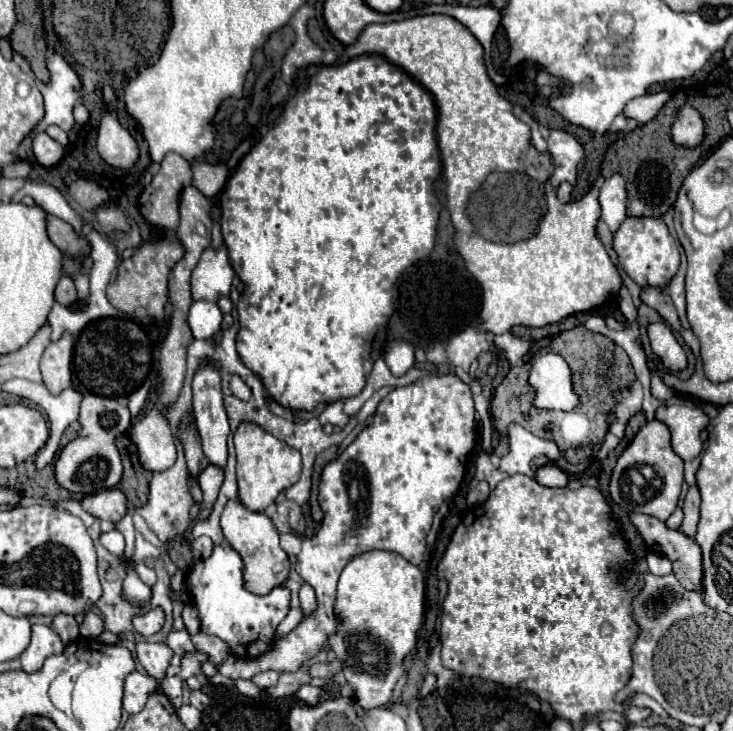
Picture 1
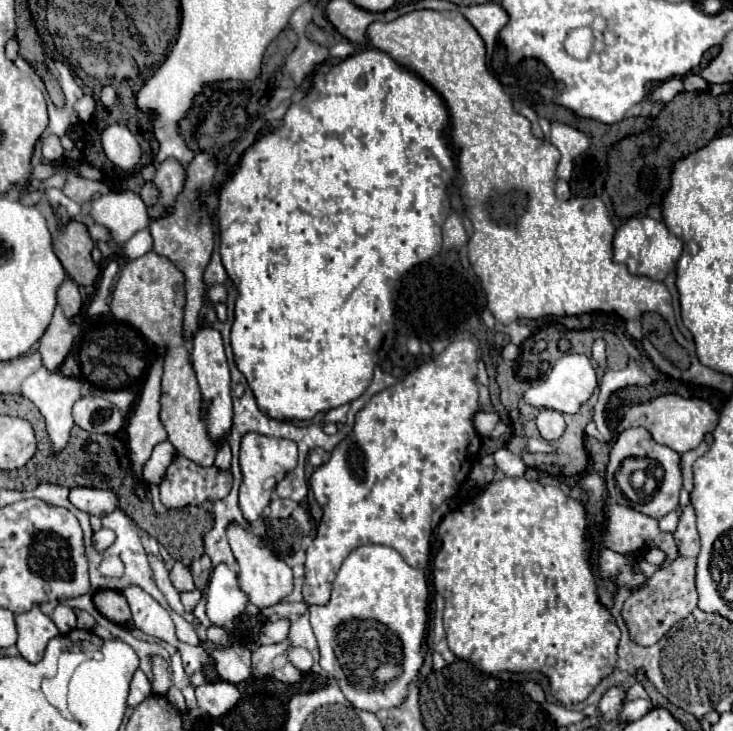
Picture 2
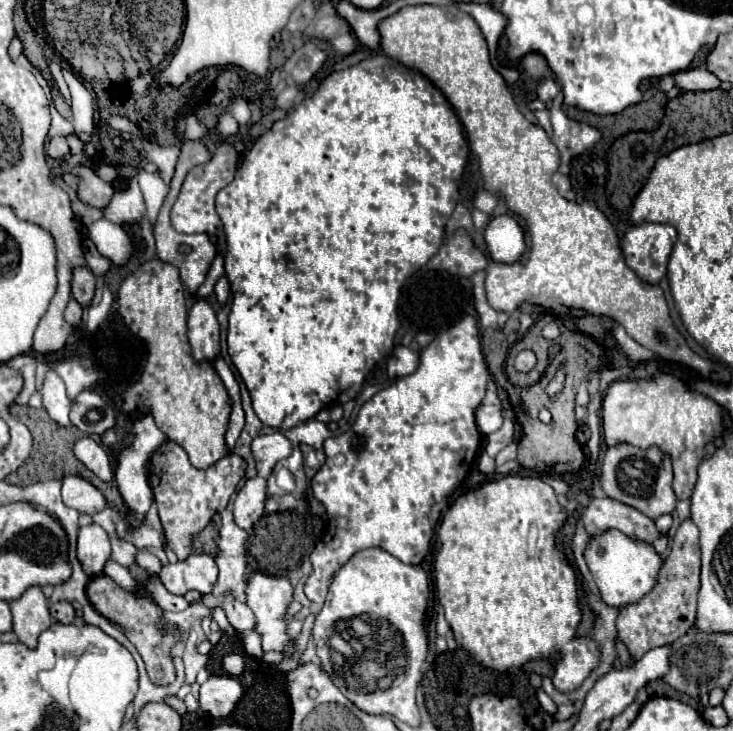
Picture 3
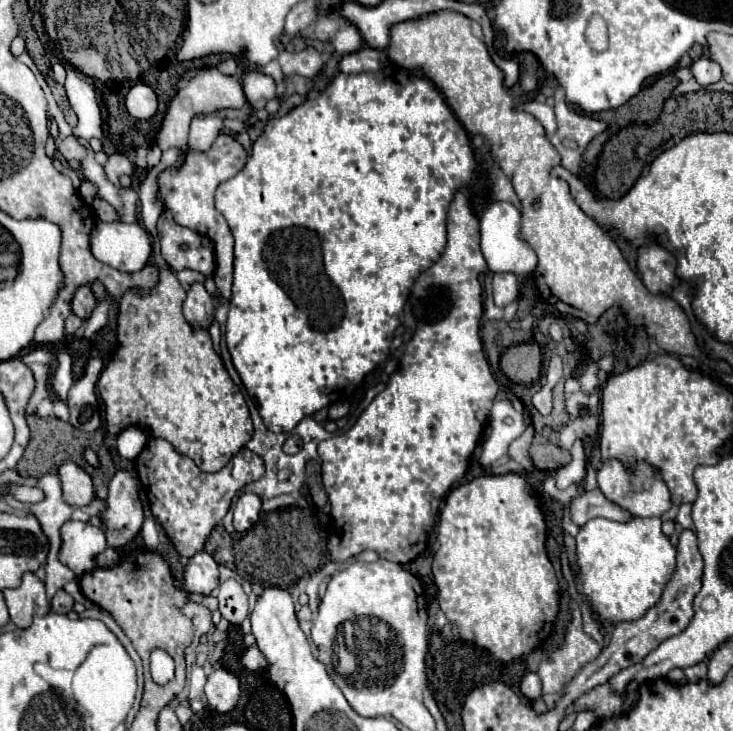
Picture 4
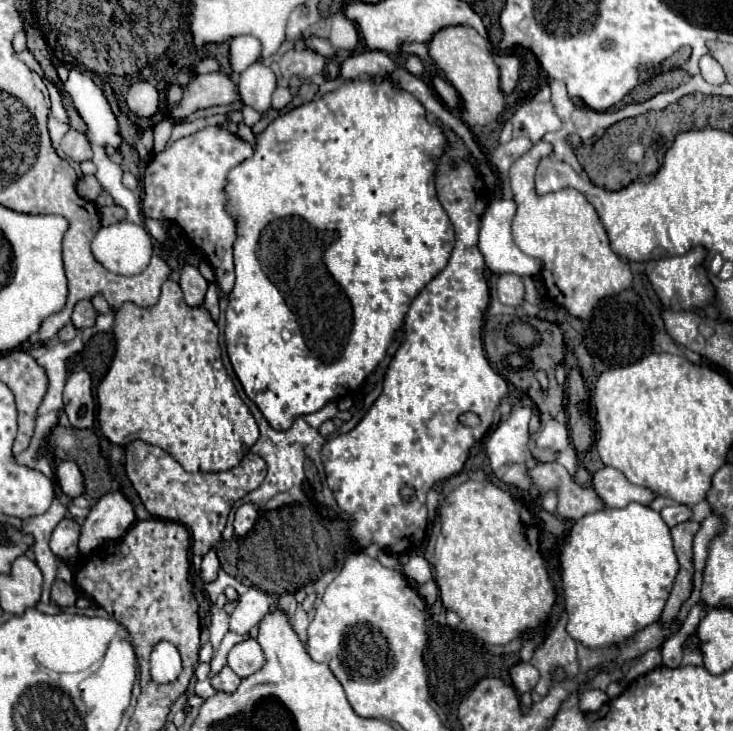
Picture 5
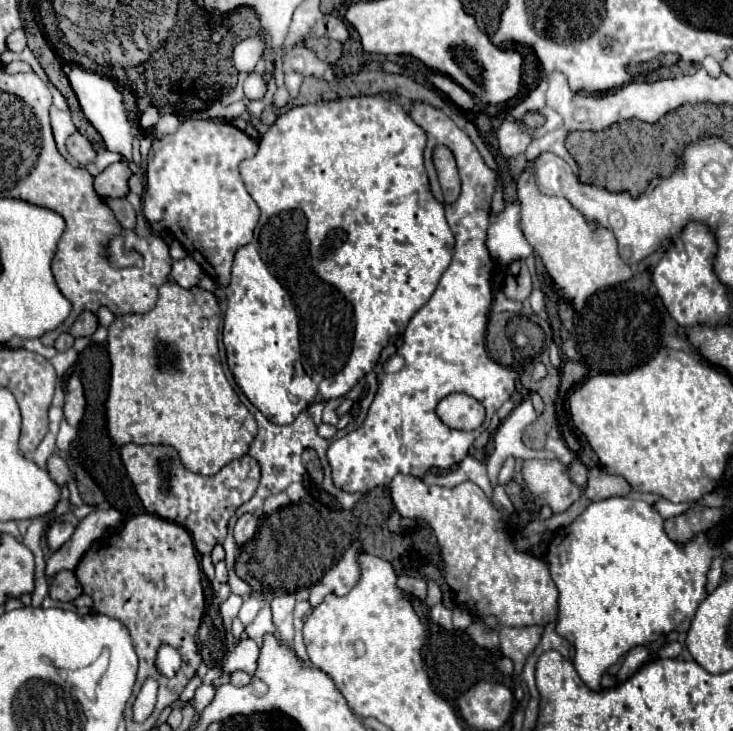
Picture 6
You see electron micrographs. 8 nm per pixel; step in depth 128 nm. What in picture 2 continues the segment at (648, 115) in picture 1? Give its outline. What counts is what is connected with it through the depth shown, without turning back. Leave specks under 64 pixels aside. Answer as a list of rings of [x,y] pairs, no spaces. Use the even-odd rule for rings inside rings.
[[[674,76],[672,80],[666,80],[666,82],[662,82],[654,92],[652,92],[652,100],[660,100],[660,102],[670,102],[676,94],[680,94],[684,88],[682,88],[684,84],[682,84],[682,78],[678,78],[678,76]]]

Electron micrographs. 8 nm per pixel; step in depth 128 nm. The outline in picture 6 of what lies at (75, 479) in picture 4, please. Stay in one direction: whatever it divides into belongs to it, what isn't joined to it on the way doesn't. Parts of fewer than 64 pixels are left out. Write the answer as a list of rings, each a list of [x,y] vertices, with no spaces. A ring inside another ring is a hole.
[[[52,454],[48,458],[48,474],[52,476],[52,480],[58,486],[64,486],[70,478],[70,470],[68,470],[68,462],[60,456],[60,454]]]

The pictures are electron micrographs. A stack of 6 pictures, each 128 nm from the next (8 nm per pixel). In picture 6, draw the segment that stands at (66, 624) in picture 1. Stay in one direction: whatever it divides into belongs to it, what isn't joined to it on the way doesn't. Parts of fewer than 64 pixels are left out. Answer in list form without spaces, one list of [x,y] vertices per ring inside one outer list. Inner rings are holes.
[[[62,570],[58,572],[52,582],[50,582],[50,598],[52,600],[62,600],[62,602],[70,602],[74,598],[78,598],[82,594],[80,582],[76,580],[74,572],[70,570]]]

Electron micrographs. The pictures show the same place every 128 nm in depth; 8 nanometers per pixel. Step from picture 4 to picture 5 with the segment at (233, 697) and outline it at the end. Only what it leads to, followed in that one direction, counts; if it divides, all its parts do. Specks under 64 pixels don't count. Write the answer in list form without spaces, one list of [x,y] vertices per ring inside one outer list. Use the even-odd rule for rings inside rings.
[[[224,666],[222,672],[216,674],[210,682],[212,682],[212,686],[214,686],[216,690],[222,690],[222,692],[234,692],[234,690],[240,686],[242,680],[240,680],[228,666]]]

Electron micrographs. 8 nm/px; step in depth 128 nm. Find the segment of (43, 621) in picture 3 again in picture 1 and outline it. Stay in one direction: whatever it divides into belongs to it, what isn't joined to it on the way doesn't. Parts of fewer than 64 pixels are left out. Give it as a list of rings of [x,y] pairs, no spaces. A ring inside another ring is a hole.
[[[32,624],[32,640],[30,646],[20,654],[22,670],[24,672],[36,672],[42,668],[44,660],[52,654],[62,652],[64,644],[56,632],[46,624]]]

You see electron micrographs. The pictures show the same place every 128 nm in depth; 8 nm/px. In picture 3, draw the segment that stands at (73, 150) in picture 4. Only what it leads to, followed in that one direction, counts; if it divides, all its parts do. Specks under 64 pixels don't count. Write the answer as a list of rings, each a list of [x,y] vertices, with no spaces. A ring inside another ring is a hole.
[[[54,136],[54,138],[50,140],[50,144],[48,144],[48,154],[50,154],[52,158],[56,158],[56,160],[66,158],[66,156],[70,154],[70,146],[68,146],[66,138],[62,138],[62,136]]]

